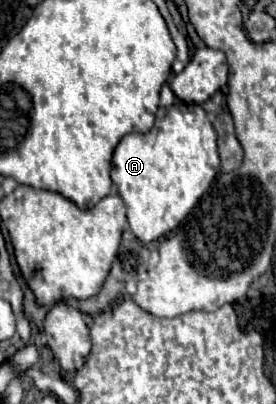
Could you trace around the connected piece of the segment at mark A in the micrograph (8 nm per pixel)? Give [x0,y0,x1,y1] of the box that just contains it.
[111,104,219,244]

